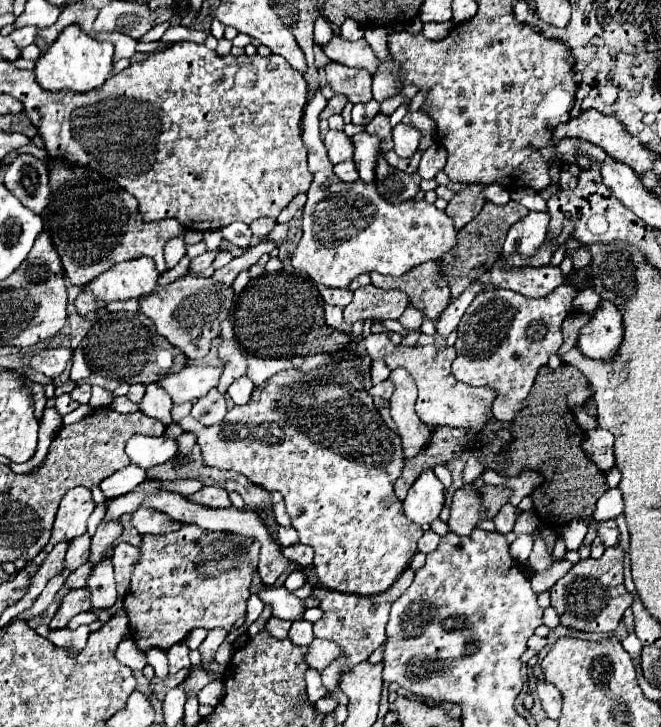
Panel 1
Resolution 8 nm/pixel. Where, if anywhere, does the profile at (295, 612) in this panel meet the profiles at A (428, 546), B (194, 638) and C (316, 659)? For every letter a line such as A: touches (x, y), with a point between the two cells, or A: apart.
A: apart
B: apart
C: apart

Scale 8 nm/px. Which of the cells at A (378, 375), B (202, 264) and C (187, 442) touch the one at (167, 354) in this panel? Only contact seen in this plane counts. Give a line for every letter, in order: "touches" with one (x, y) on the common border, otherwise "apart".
A: apart
B: apart
C: apart

